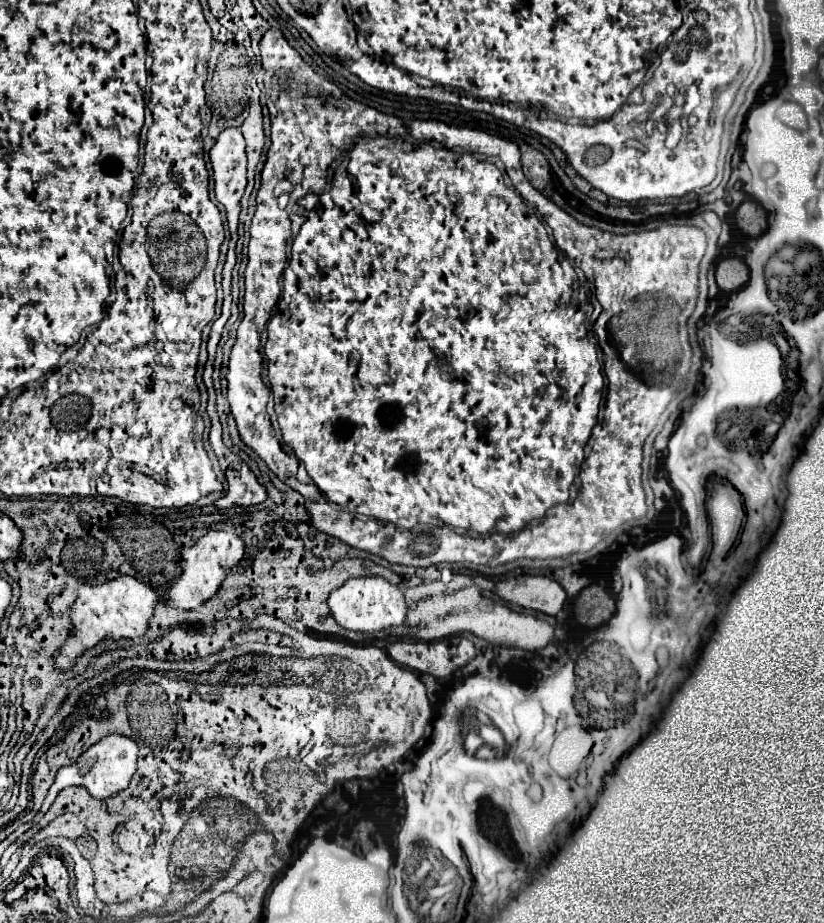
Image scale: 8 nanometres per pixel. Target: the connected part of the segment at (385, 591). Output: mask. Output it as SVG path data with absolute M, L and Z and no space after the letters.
M366 575L348 579L342 587L334 589L328 597L328 607L338 625L352 631L380 631L384 627L402 625L406 617L404 593L380 575Z

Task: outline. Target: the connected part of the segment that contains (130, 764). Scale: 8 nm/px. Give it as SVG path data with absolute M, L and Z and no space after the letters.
M112 733L112 735L106 735L102 737L98 743L90 745L72 765L66 765L62 769L58 769L56 773L56 781L54 785L50 787L46 799L44 799L44 805L40 809L40 817L48 811L48 807L54 803L56 795L64 789L64 787L70 787L70 785L84 785L94 797L98 799L104 799L104 797L110 797L122 789L128 787L134 771L136 771L136 757L138 757L138 745L136 741L132 741L130 737L126 735L120 735L120 733Z

